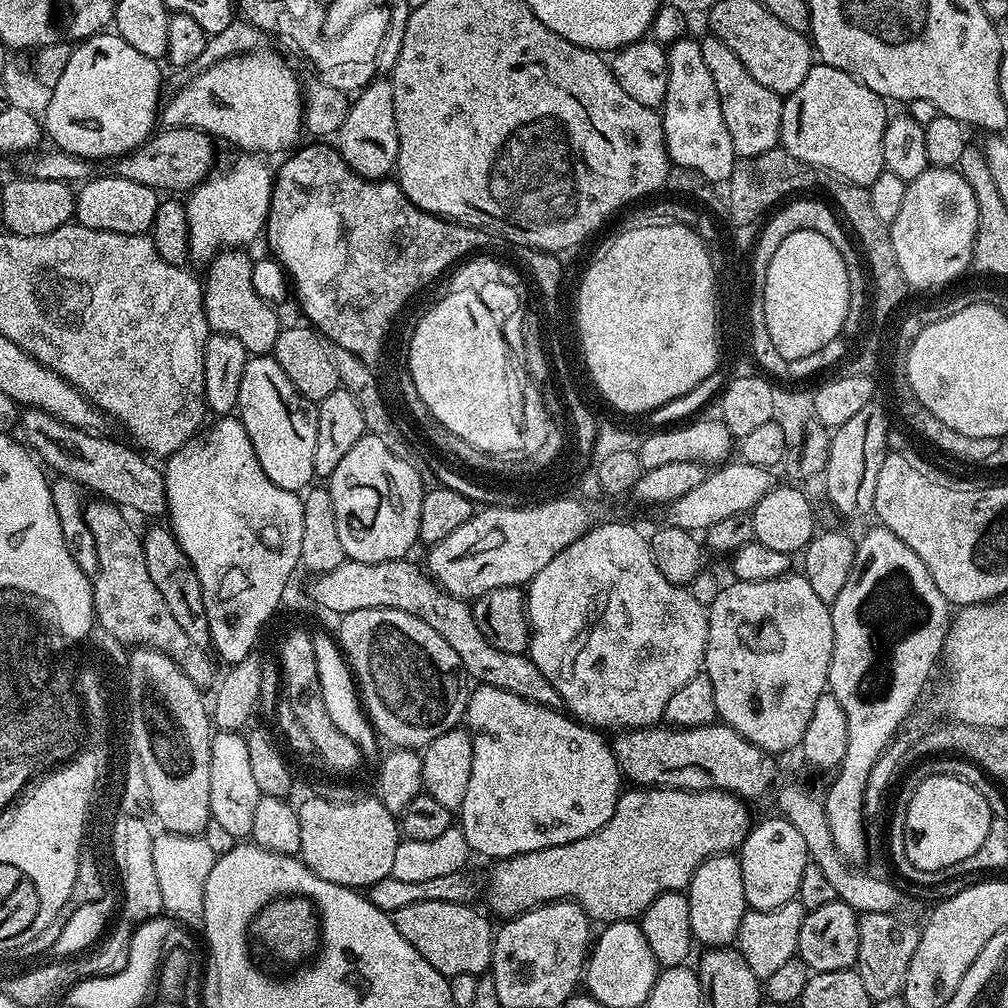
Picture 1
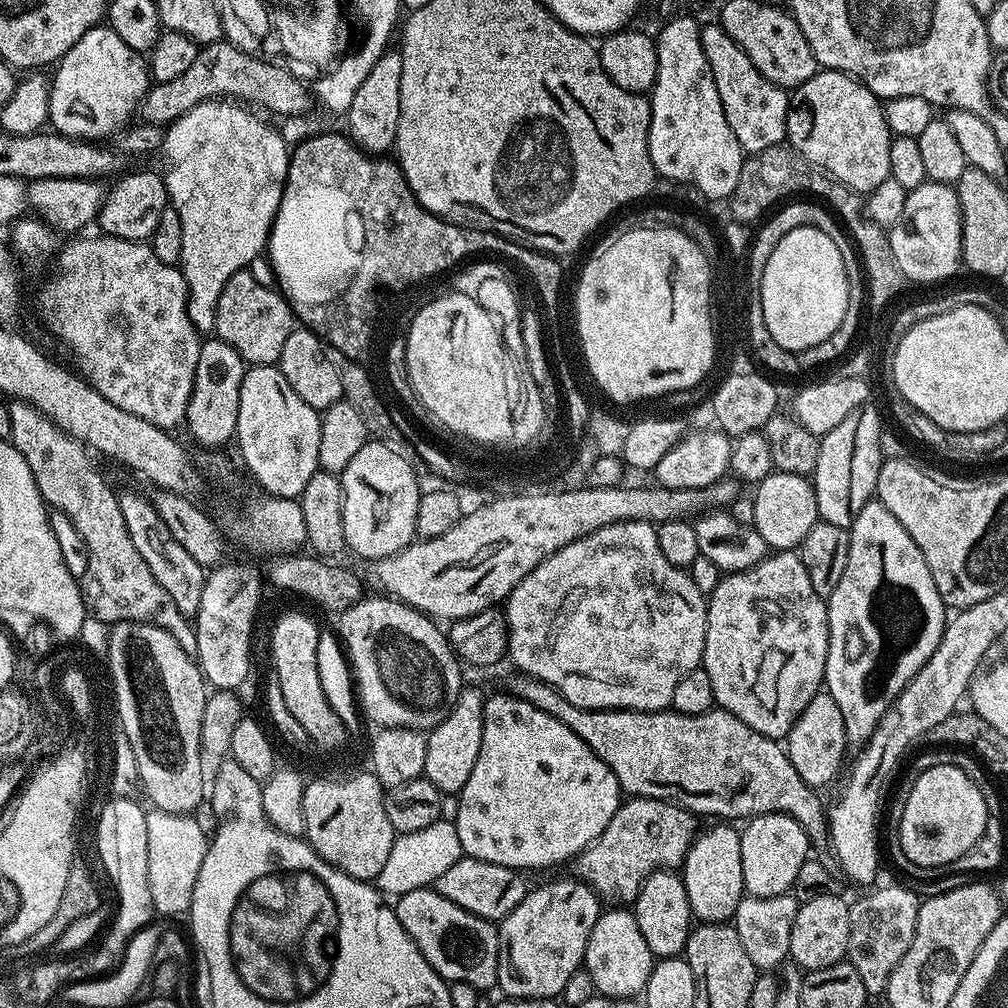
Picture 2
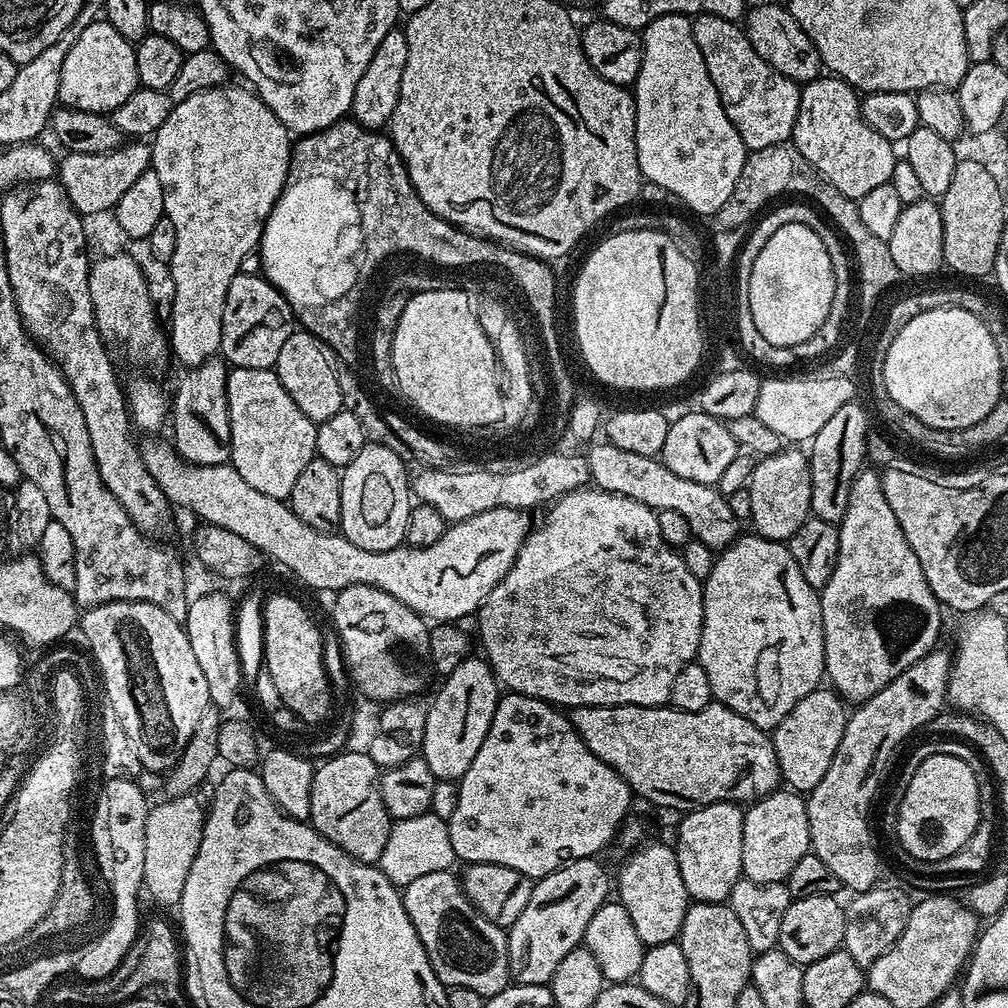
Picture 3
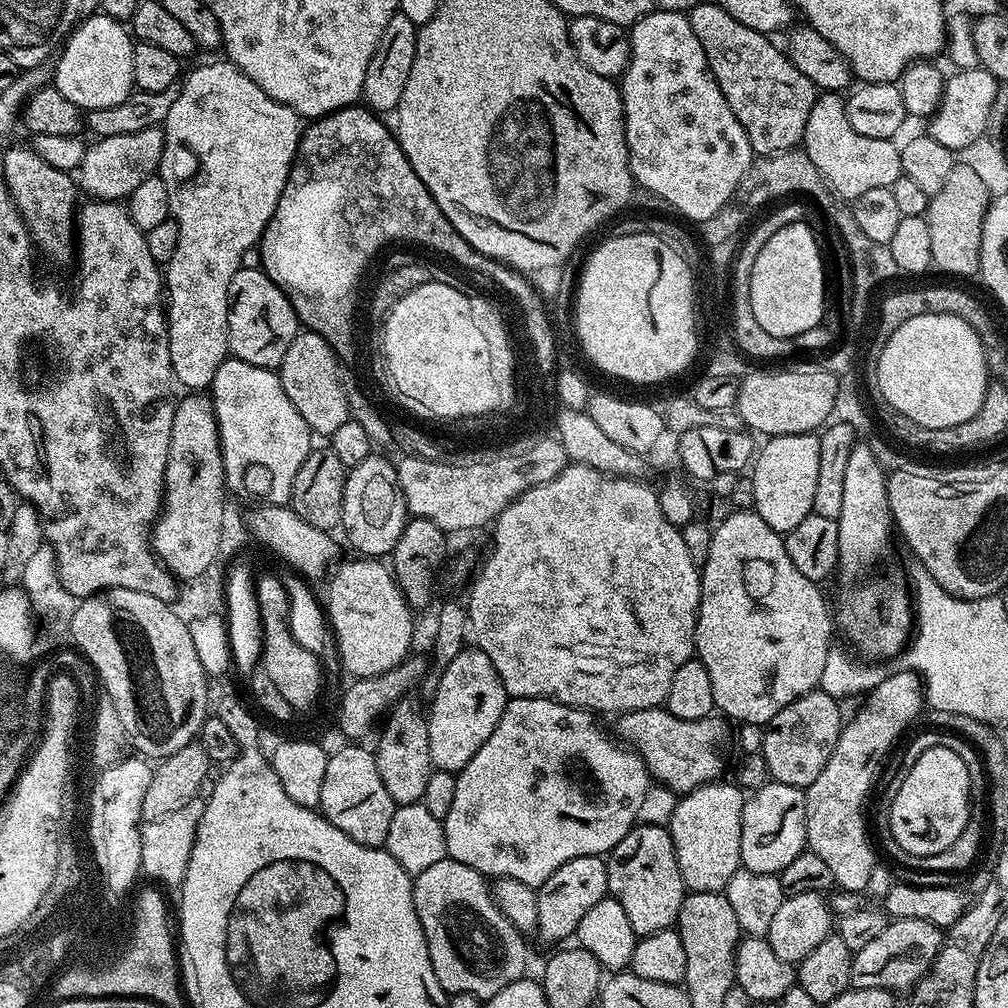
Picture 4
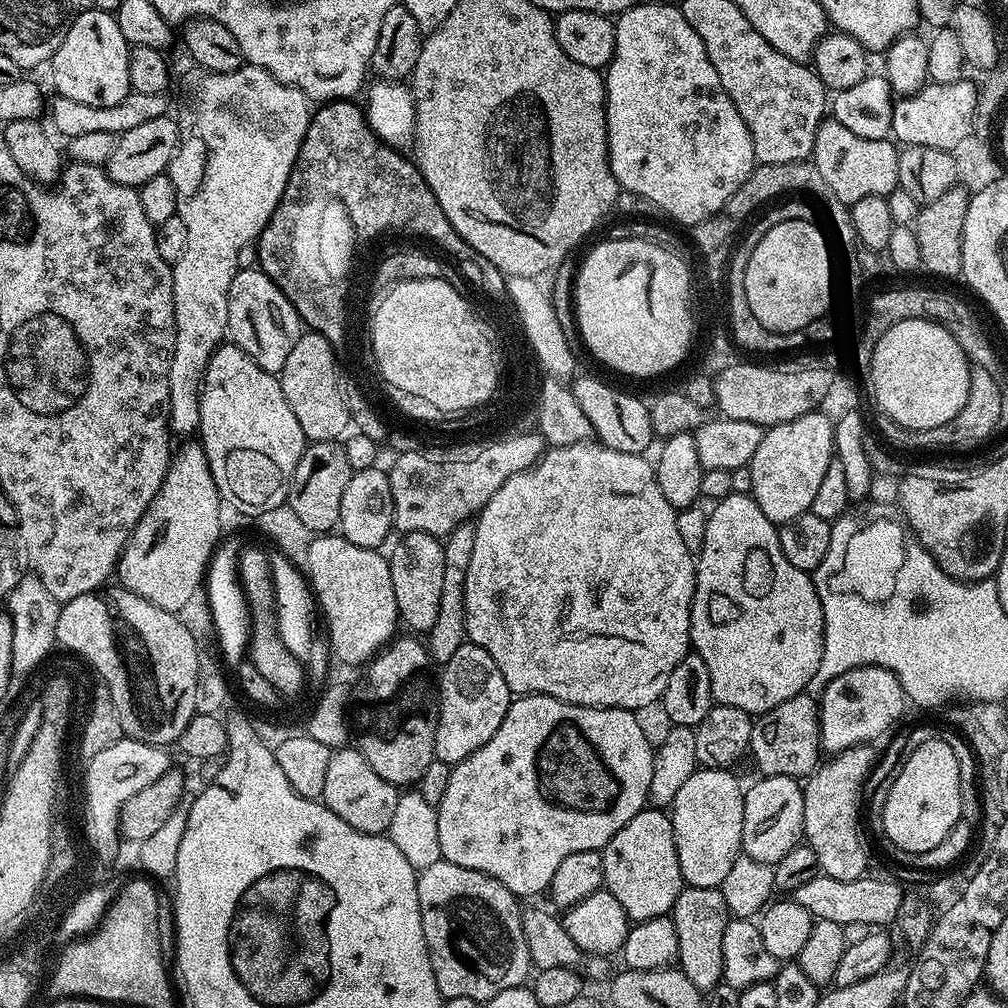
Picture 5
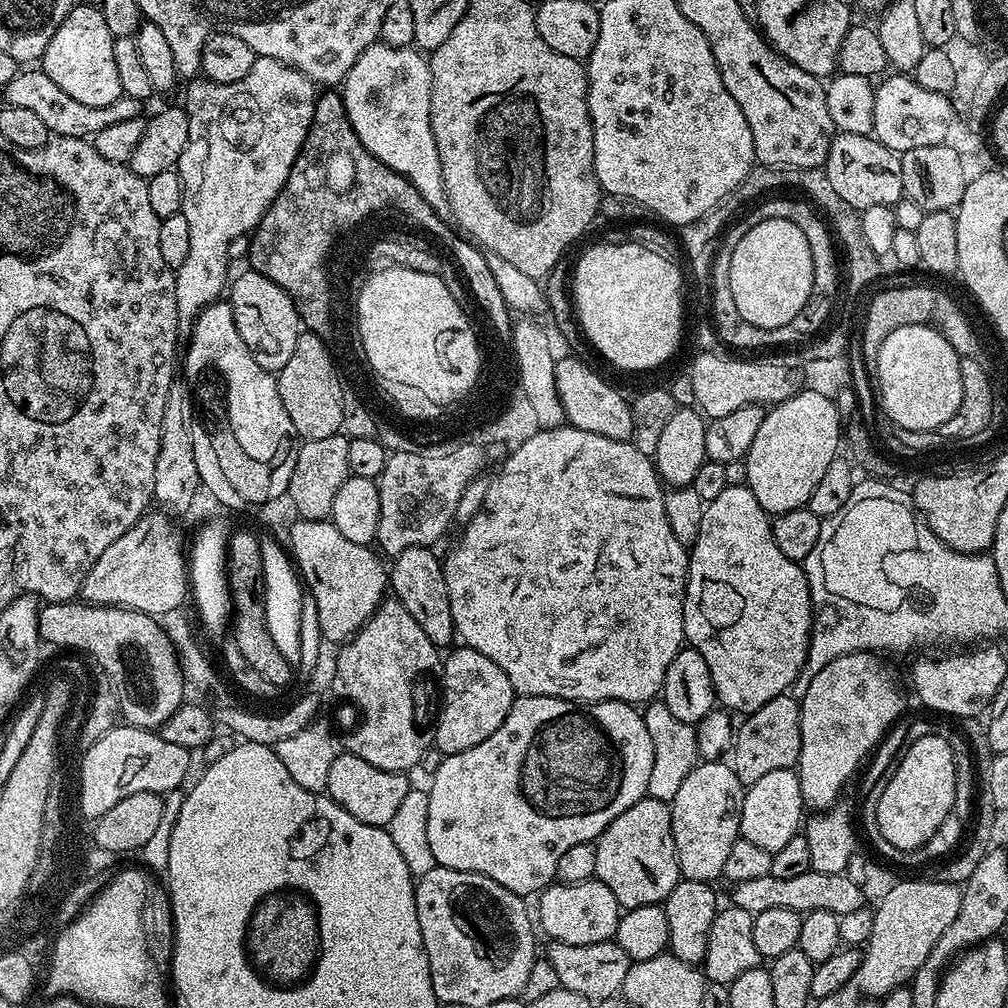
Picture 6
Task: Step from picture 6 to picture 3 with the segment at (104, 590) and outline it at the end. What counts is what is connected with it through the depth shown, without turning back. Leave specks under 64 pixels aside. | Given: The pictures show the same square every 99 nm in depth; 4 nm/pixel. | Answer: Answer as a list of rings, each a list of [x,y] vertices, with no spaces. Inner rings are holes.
[[[213,358],[197,368],[187,369],[170,400],[170,428],[174,447],[183,460],[190,464],[227,464],[232,454],[230,438],[230,410],[228,409],[228,374],[230,368],[223,359]]]

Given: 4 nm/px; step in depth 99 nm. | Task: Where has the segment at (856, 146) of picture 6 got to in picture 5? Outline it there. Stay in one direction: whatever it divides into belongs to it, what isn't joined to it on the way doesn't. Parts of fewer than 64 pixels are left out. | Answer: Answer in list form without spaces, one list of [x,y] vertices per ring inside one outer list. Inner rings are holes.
[[[826,118],[818,126],[810,160],[815,164],[818,174],[822,174],[826,186],[834,190],[834,194],[841,202],[851,206],[854,202],[858,202],[858,198],[867,196],[887,198],[898,187],[899,157],[897,145],[891,139],[874,141],[860,138],[853,131],[846,130],[836,119]]]

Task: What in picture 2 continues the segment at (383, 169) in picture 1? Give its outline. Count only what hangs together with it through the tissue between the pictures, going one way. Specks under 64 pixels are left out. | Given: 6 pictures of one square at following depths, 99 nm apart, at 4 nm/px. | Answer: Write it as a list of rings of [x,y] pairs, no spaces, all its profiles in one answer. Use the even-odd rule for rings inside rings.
[[[385,50],[370,66],[370,74],[362,78],[355,89],[356,93],[350,102],[346,119],[348,119],[347,135],[352,137],[363,152],[369,154],[384,154],[396,142],[398,130],[398,114],[400,113],[400,79],[402,78],[402,58],[399,51]]]

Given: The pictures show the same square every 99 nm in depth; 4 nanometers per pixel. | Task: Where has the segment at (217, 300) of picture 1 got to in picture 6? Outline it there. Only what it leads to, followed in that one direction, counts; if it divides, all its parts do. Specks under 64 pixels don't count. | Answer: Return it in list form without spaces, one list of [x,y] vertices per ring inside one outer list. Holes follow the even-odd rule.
[[[245,270],[235,280],[236,277],[231,281],[226,300],[232,305],[238,334],[242,334],[242,342],[246,342],[258,366],[262,366],[270,373],[278,373],[282,370],[282,366],[286,366],[290,354],[294,354],[294,345],[298,342],[302,331],[300,315],[296,313],[294,302],[277,284],[270,282],[270,278],[257,272]]]

